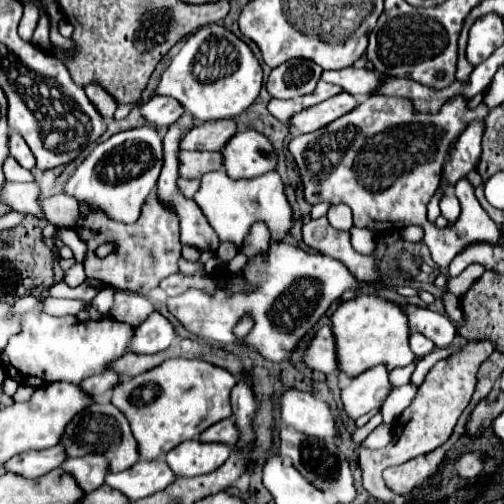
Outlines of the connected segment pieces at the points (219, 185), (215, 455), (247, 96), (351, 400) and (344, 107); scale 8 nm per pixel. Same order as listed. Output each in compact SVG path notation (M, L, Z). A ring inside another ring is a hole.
M223 169L209 172L201 178L201 188L197 190L193 200L203 210L219 240L233 242L237 248L245 244L245 238L249 236L255 222L267 224L273 242L283 240L293 228L293 208L285 196L285 184L277 172L269 172L267 176L241 182L231 180Z
M187 440L167 452L165 460L177 476L199 476L217 470L233 452L235 446L219 442Z
M209 24L187 38L151 96L171 96L197 122L215 122L243 114L257 100L261 86L263 70L249 46L221 24Z
M385 364L369 368L359 376L353 376L351 382L341 390L341 400L345 412L357 420L373 408L381 408L385 398L391 394L389 370Z
M341 92L341 94L317 104L317 106L311 106L309 110L295 114L291 118L291 126L295 126L301 134L315 132L315 130L327 126L329 122L341 118L343 114L351 112L357 104L359 102L357 102L355 96L351 96L349 92Z

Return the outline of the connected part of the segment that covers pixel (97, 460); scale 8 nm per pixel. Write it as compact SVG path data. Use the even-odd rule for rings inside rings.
M89 454L83 458L69 458L67 464L63 464L63 470L71 472L77 480L77 484L89 494L103 486L105 476L109 474L107 460L101 454Z

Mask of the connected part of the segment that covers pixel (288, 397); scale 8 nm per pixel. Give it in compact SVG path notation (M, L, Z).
M287 390L281 396L281 420L285 426L307 436L327 440L339 436L339 428L329 404L299 390Z

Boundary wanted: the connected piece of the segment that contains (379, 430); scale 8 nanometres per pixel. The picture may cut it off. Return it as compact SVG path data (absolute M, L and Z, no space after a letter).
M382 423L367 436L367 440L363 442L363 446L369 446L369 448L385 448L392 441L393 437L392 425Z

